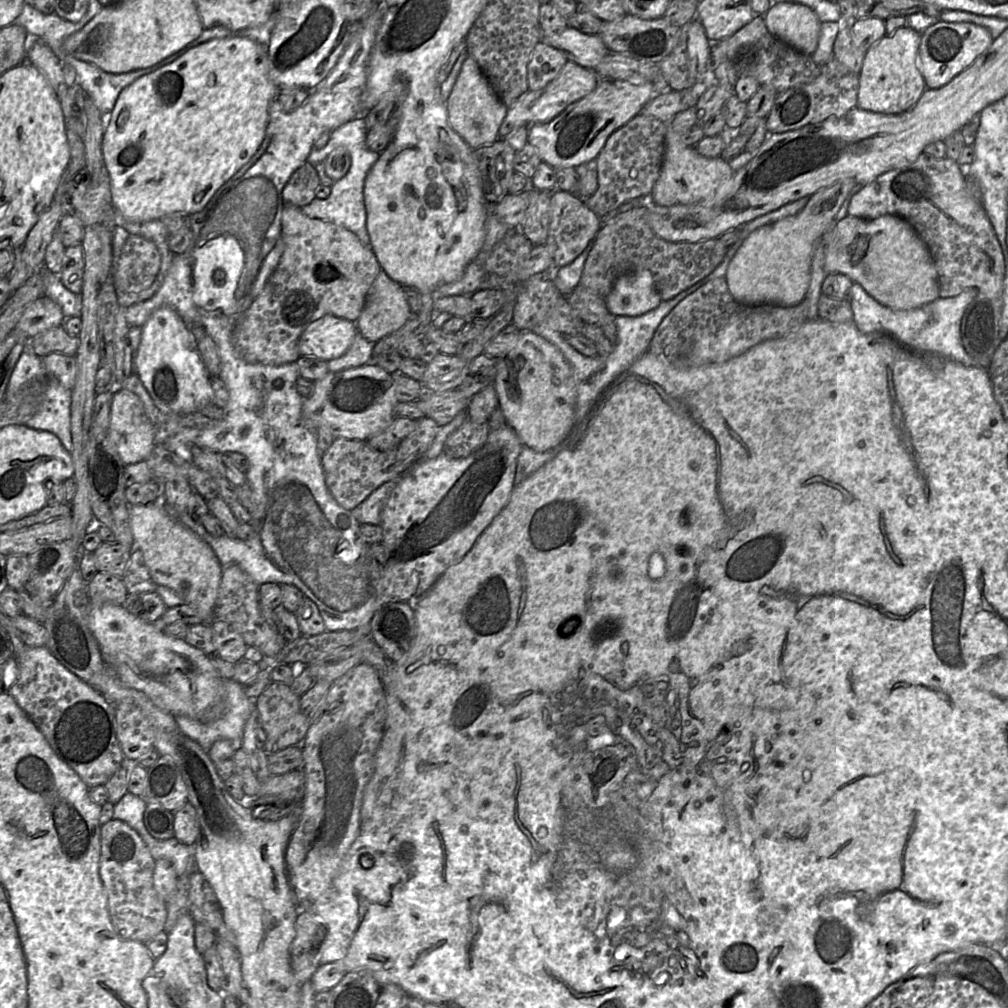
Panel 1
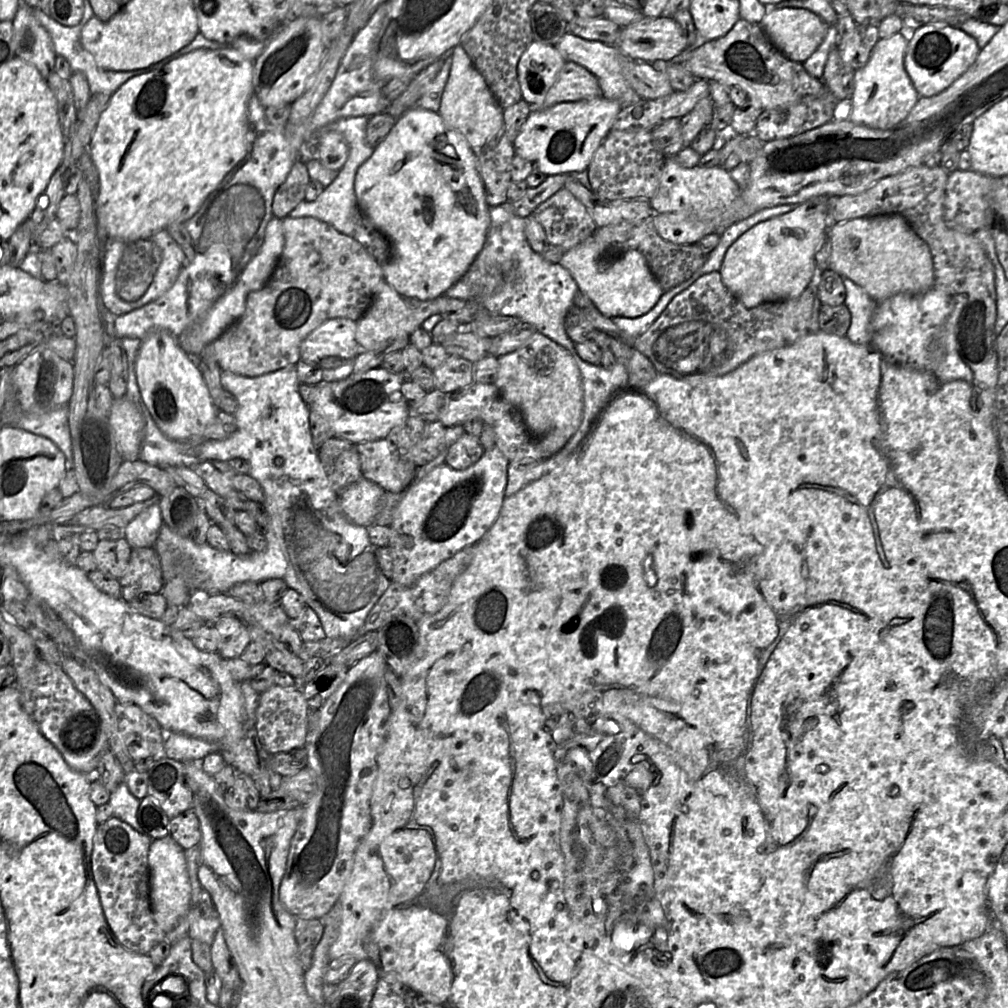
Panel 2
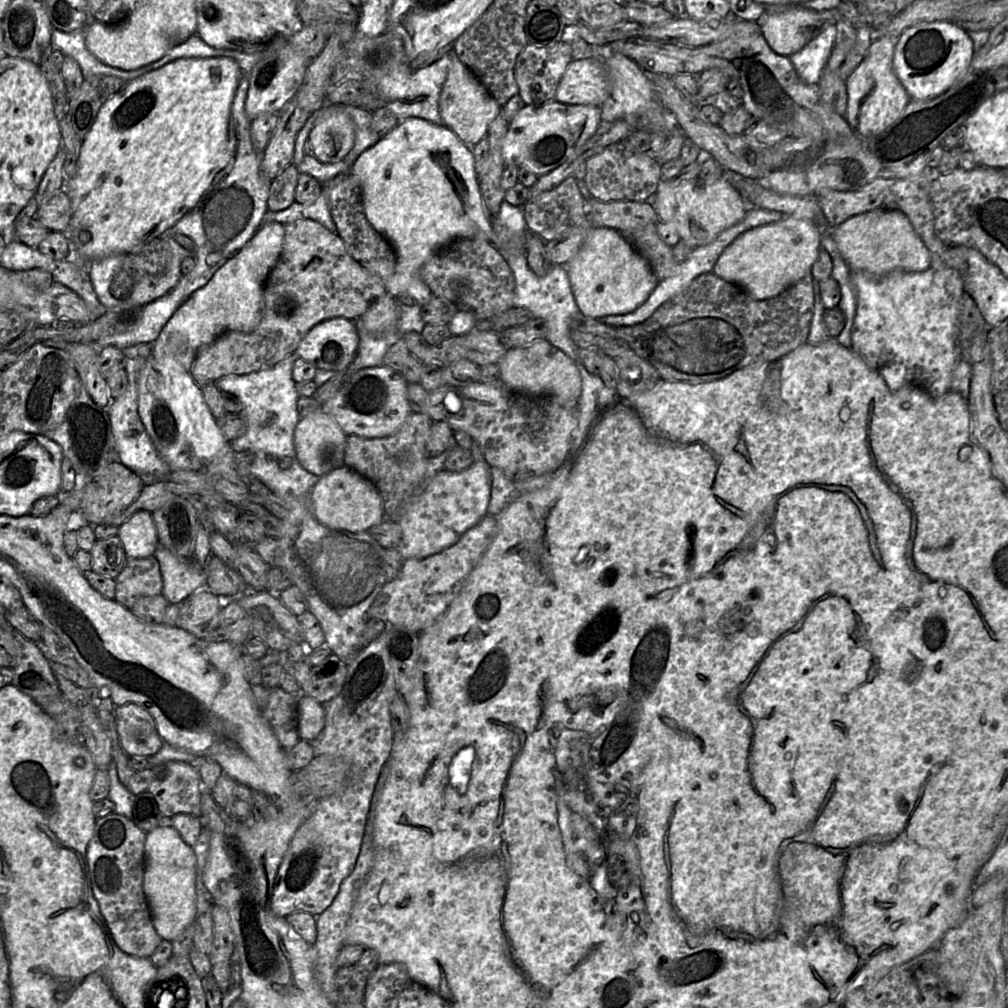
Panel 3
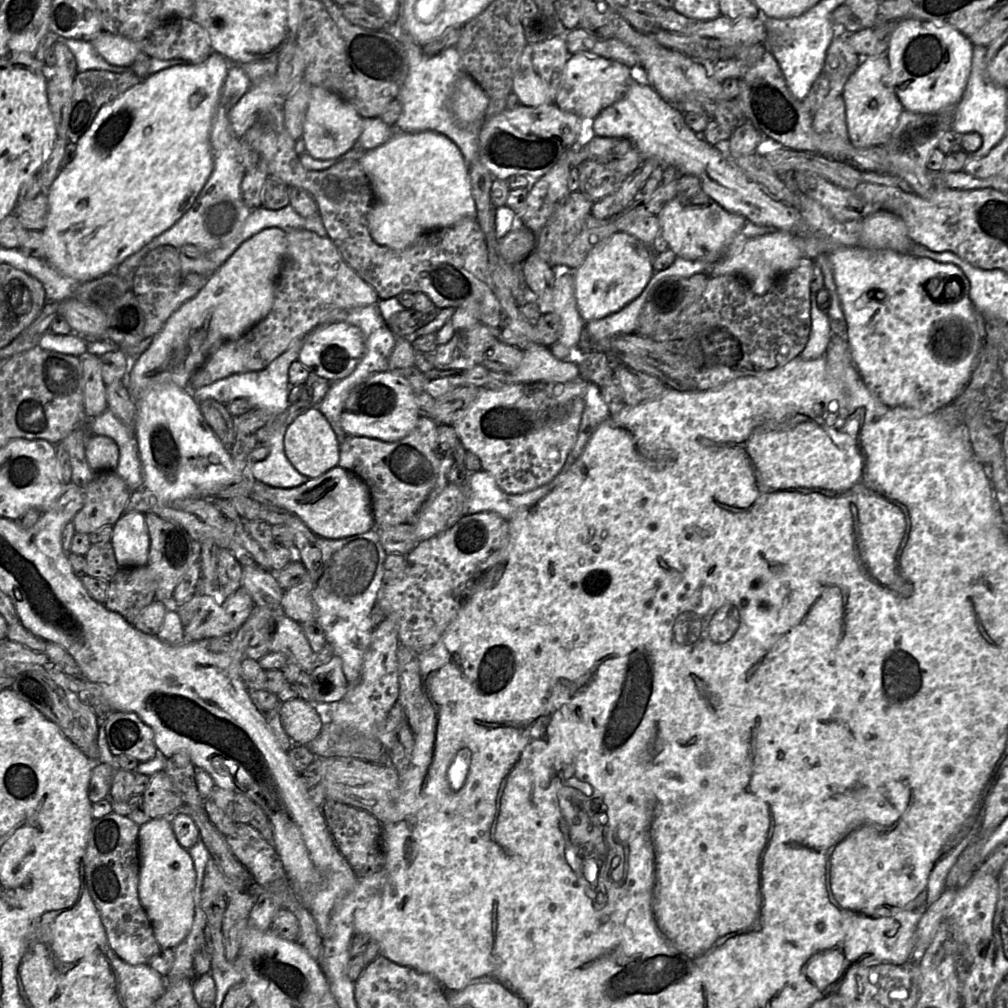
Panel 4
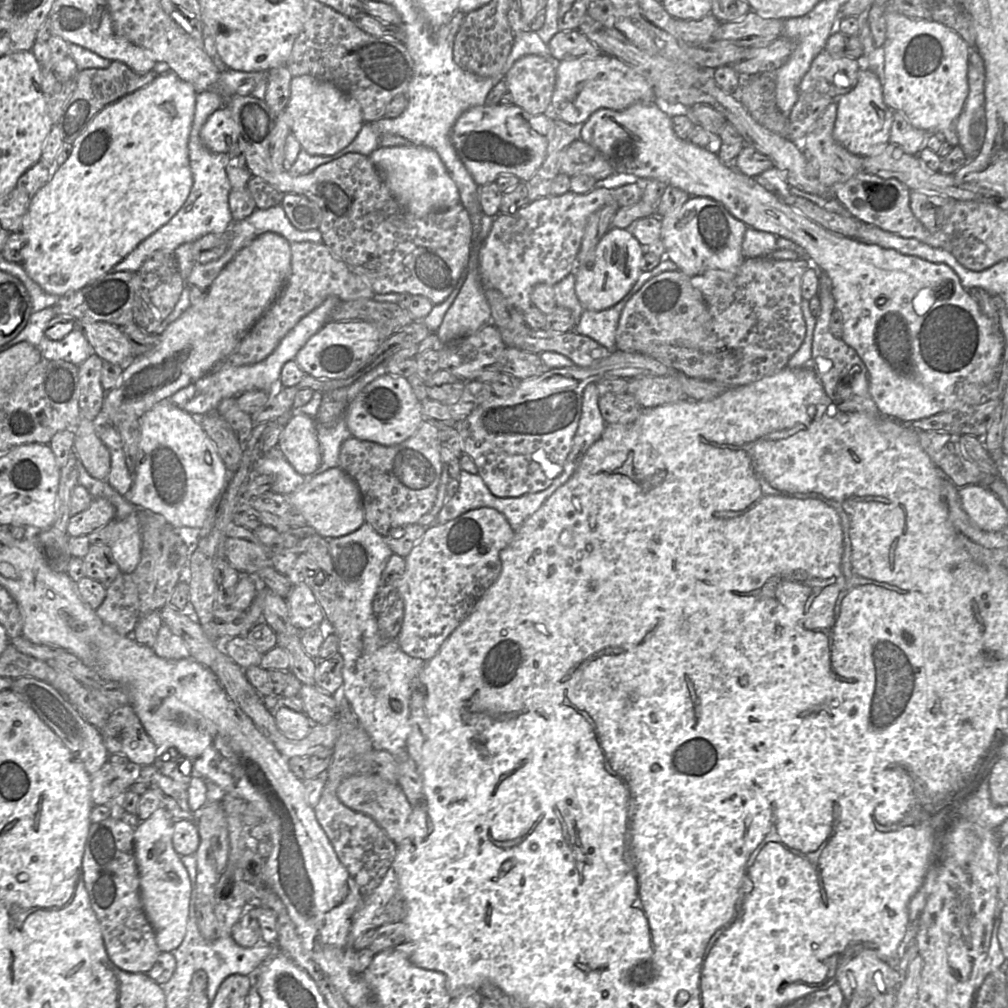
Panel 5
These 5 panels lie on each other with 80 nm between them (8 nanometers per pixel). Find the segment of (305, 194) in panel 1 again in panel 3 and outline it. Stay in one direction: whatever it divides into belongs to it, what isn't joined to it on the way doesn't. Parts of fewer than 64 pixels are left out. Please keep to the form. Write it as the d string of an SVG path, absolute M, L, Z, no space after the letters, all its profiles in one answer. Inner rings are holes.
M291 164L272 179L267 202L268 210L272 212L281 211L295 202L295 190L299 175L298 167Z

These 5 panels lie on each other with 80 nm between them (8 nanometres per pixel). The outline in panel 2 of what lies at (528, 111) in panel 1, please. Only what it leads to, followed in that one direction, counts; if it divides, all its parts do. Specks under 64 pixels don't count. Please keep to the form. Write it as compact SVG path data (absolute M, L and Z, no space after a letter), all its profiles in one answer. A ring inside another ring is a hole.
M567 61L541 105L530 105L530 111L548 108L561 102L574 102L602 96L597 77L586 67Z

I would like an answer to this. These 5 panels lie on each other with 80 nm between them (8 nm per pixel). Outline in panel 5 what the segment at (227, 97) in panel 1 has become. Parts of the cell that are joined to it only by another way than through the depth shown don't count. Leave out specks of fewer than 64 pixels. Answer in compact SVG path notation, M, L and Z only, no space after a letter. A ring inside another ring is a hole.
M169 71L159 74L148 85L104 107L72 142L71 153L67 160L61 165L55 165L49 181L31 197L22 223L21 233L25 243L22 248L21 265L27 275L44 291L62 297L109 274L111 269L131 253L140 242L166 224L181 208L193 184L188 142L194 118L196 95L194 87L181 80L175 73Z

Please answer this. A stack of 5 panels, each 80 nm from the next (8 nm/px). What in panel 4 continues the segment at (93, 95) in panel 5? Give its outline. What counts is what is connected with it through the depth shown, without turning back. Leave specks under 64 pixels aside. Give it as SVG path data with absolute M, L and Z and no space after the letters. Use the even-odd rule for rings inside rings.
M128 68L123 72L110 72L106 70L87 70L79 72L74 80L73 91L70 101L67 140L74 144L88 130L99 109L106 103L114 100L131 87L137 85L143 78Z

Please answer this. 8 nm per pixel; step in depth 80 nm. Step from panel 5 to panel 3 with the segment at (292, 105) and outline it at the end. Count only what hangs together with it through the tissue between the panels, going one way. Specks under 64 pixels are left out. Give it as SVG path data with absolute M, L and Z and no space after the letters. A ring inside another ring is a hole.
M325 102L314 114L314 125L308 136L312 155L324 163L343 160L352 150L355 127L351 117L344 110L345 104Z

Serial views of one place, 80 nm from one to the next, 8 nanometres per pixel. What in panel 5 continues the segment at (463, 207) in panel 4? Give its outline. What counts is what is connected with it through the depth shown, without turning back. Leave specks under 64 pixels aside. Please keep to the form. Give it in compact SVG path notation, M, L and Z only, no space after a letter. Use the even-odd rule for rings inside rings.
M409 145L378 147L369 156L382 174L398 204L411 216L422 218L429 213L460 203L458 188L439 154L432 148Z

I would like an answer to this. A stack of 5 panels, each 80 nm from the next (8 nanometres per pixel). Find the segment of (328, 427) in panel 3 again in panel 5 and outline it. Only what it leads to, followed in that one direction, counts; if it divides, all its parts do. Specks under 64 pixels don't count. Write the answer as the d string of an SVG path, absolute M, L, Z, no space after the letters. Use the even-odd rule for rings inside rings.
M296 413L282 429L277 446L297 473L311 477L321 464L314 418Z

